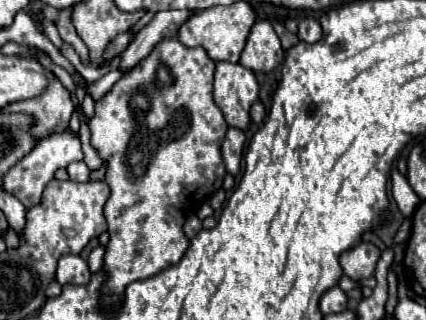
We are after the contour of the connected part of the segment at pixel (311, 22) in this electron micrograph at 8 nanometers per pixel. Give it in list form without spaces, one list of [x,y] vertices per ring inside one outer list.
[[[305,17],[299,21],[299,39],[305,43],[317,43],[323,35],[323,31],[319,31],[319,21],[315,17]]]

